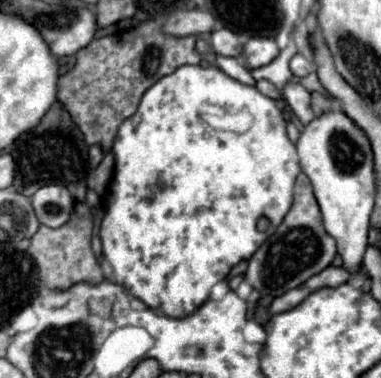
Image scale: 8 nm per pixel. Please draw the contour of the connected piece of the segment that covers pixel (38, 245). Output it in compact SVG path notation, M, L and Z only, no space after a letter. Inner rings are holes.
M77 202L73 214L65 226L53 230L49 226L41 226L39 232L31 238L27 254L35 260L39 270L39 280L51 290L67 290L77 282L99 284L103 280L103 272L97 264L97 258L91 250L91 236L93 236L93 222L91 210L85 202Z

